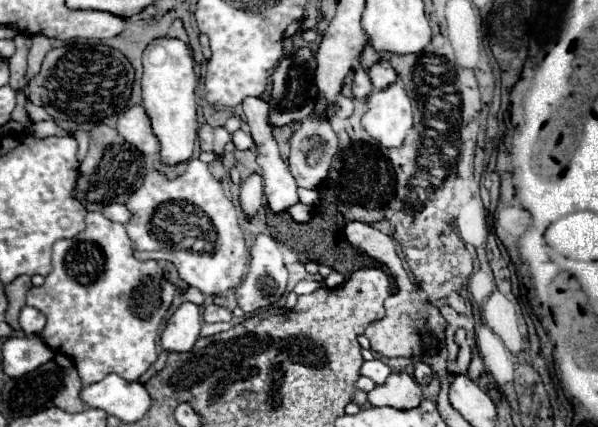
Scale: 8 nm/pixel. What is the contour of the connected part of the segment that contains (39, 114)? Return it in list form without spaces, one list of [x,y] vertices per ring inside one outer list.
[[[27,100],[27,104],[25,104],[25,112],[27,112],[27,116],[29,116],[33,122],[37,122],[37,120],[53,120],[53,118],[49,118],[49,114],[45,114],[45,110],[43,110],[41,106],[33,106],[29,100]]]

